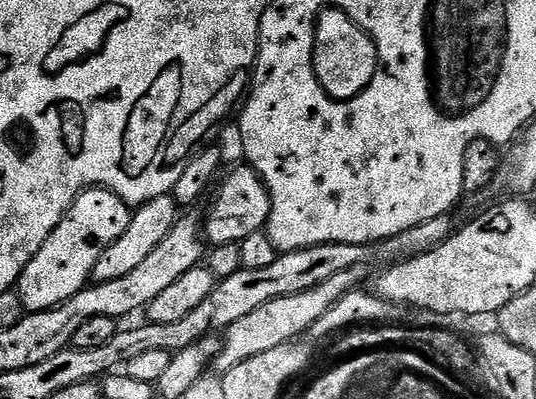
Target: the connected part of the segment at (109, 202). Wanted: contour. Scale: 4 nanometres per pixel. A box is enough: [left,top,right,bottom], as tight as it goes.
[16,187,131,312]

